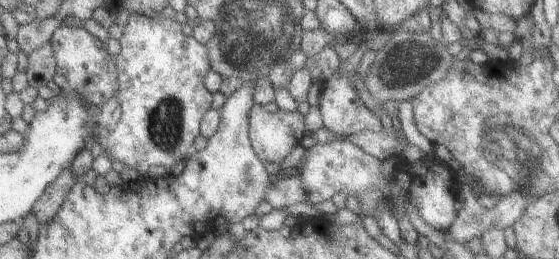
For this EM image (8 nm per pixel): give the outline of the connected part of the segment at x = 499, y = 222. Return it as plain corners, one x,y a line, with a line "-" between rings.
466,183
458,184
462,191
464,203
457,211
454,221
448,227
448,237
456,242
468,242
474,237
480,238
485,229
508,229
522,215
524,208
534,201
529,195
520,191
510,191
508,195
499,197
490,207
482,207
477,198
477,191
471,190

